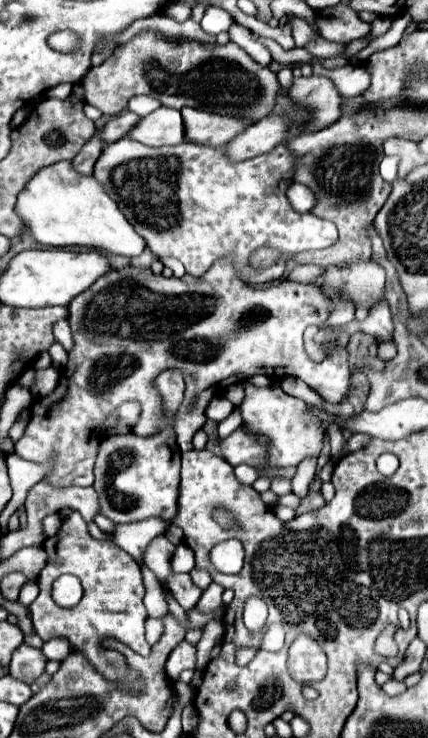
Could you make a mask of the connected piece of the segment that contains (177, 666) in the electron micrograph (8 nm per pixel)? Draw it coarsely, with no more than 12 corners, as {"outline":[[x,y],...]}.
{"outline":[[185,640],[167,659],[167,674],[179,674],[196,666],[196,648]]}

